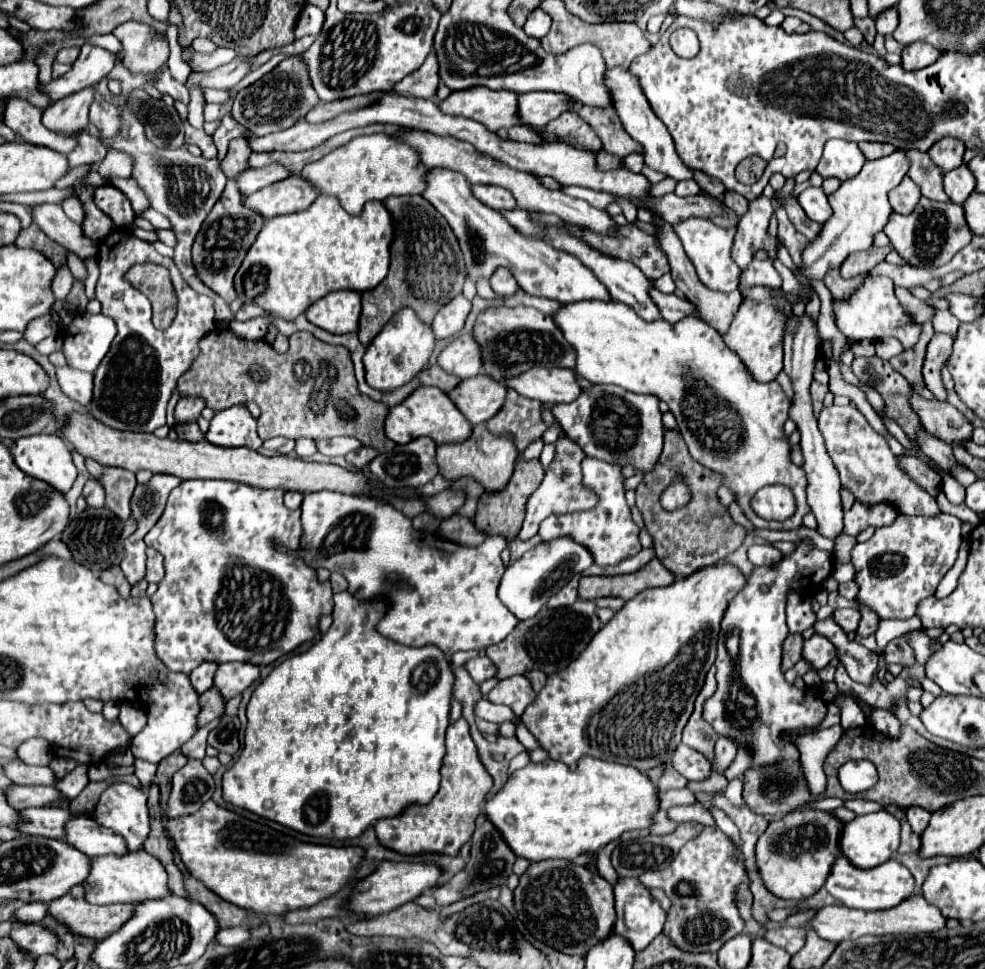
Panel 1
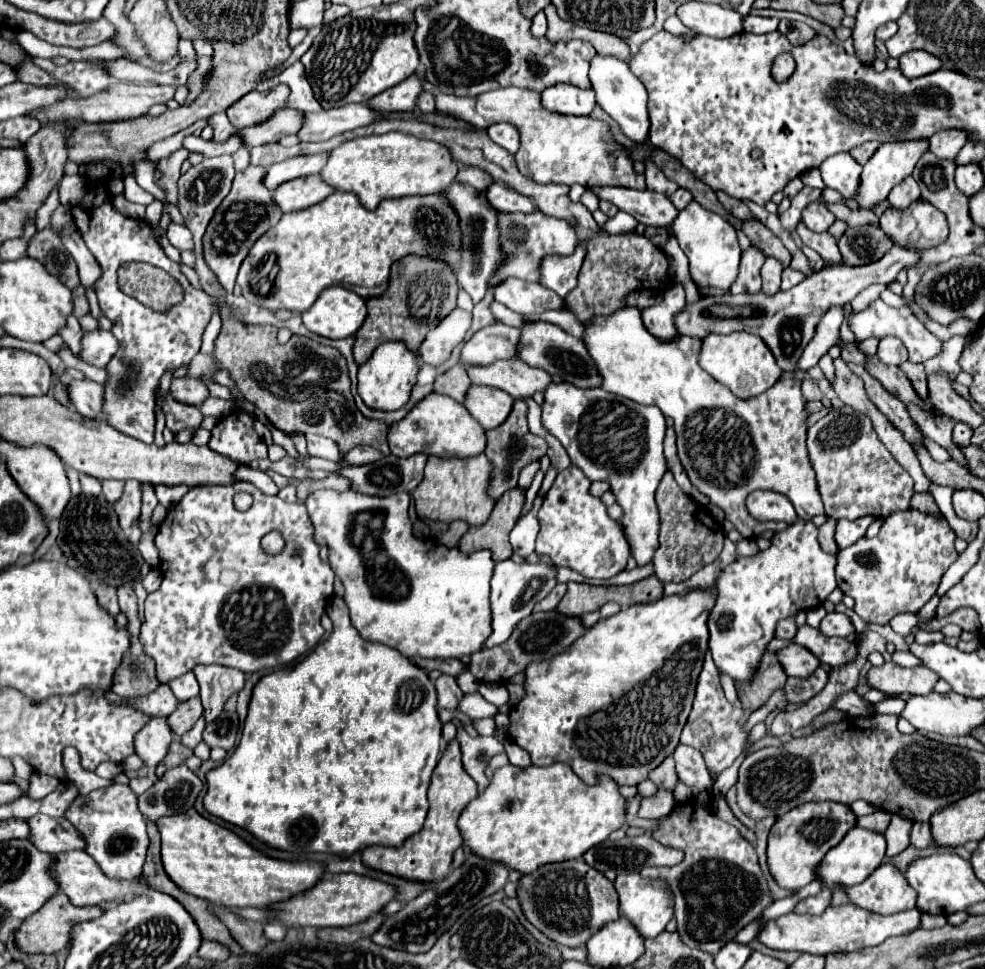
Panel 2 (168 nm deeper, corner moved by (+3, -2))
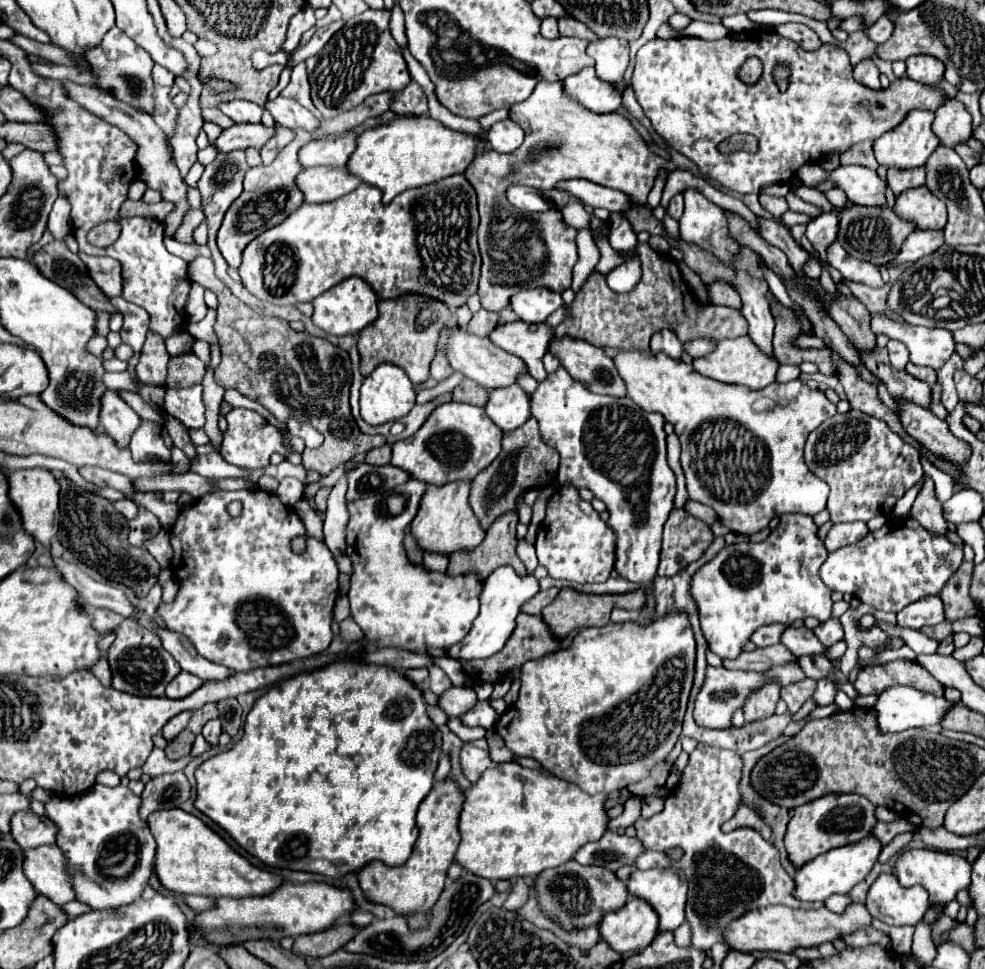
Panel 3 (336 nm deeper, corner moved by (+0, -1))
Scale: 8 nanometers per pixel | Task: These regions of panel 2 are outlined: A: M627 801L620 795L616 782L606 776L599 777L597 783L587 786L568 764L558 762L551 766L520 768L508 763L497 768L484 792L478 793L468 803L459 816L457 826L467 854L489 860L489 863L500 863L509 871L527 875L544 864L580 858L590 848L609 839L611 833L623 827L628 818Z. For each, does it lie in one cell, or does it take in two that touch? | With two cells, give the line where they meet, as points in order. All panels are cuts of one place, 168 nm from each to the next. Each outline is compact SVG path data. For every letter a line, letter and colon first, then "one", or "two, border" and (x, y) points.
A: one

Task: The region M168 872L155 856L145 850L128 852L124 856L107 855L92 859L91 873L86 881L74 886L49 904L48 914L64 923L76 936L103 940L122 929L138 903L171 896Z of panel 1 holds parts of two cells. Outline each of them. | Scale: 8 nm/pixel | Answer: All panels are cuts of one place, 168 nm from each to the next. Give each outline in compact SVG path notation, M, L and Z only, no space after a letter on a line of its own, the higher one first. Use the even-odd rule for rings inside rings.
M145 850L128 852L124 856L107 855L92 859L91 873L82 882L85 888L85 899L96 905L119 903L143 903L150 900L171 896L168 886L168 872L155 856Z
M79 884L71 888L64 896L51 901L48 906L48 914L51 914L56 920L64 923L76 936L86 936L100 941L110 936L110 934L115 933L116 930L122 929L123 923L131 918L137 905L138 902L109 905L91 904L85 899L84 886Z

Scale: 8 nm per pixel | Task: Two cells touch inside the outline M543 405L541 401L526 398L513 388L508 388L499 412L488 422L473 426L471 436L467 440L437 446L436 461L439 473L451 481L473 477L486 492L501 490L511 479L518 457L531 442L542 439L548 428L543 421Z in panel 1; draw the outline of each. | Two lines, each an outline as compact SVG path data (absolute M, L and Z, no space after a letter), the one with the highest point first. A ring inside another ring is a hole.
M508 388L499 412L486 422L488 430L496 435L512 435L522 454L531 442L542 439L548 428L543 421L543 405Z
M487 423L473 426L471 436L467 440L439 444L436 449L436 461L439 465L439 473L443 477L451 481L467 476L473 477L486 492L496 492L506 486L520 456L514 437L509 434L493 434L488 430Z

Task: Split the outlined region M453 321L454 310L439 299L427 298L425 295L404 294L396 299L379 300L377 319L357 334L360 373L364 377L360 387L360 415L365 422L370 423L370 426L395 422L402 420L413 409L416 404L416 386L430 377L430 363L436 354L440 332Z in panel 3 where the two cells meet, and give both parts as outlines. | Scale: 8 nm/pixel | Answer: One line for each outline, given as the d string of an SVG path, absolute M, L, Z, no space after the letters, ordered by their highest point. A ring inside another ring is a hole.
M404 294L396 299L379 300L377 319L357 334L361 375L367 377L380 364L391 363L404 369L416 386L427 381L440 332L453 321L454 310L439 299L427 298L425 295Z
M382 363L371 374L364 377L360 387L360 415L370 426L380 426L387 422L402 420L416 404L416 385L408 378L401 367L391 363Z

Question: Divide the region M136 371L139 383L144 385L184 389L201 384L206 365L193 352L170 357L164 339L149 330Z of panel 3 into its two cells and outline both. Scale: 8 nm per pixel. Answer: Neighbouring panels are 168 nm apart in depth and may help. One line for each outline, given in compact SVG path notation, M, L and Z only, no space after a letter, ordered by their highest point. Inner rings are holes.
M149 330L136 366L139 383L165 388L169 361L170 355L167 352L164 339Z
M193 352L170 357L167 367L166 388L184 389L201 384L206 374L206 365Z

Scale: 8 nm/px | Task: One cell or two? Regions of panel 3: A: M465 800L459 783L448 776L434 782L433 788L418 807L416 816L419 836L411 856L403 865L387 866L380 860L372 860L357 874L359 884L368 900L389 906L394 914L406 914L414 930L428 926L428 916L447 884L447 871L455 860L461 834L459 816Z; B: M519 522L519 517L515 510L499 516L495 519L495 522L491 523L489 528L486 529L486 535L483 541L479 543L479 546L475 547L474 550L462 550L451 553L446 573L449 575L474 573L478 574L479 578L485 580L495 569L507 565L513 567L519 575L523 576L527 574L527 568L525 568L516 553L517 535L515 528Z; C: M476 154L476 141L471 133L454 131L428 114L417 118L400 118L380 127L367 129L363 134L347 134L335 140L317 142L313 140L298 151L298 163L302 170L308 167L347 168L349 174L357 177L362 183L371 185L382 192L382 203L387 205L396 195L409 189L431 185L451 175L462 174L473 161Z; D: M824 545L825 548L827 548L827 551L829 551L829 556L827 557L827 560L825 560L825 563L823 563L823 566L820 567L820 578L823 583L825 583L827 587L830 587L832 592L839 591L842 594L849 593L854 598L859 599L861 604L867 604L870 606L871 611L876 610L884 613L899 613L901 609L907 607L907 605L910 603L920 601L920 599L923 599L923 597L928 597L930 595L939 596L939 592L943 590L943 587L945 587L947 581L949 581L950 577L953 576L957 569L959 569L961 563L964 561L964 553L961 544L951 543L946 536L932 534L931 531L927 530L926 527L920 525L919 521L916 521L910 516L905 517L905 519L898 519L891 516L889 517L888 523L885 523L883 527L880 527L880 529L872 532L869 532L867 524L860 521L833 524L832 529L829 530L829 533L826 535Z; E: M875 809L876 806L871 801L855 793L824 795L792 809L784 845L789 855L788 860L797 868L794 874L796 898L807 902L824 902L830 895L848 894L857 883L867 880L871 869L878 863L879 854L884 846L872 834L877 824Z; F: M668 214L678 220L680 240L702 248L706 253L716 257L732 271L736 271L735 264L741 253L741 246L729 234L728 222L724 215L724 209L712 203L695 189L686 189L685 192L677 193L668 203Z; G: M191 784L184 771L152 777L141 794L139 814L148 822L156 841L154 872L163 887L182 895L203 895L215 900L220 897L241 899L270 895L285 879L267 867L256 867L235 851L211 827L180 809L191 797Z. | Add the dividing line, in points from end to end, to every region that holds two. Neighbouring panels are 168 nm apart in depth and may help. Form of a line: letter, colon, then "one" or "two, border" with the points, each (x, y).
A: one
B: one
C: two, border (356, 136), (354, 149), (346, 160), (344, 167)
D: two, border (870, 532), (856, 542), (829, 552)
E: two, border (871, 834), (869, 833), (858, 841), (853, 840), (818, 854), (797, 869)
F: two, border (683, 192), (683, 212), (678, 219)
G: two, border (178, 808), (157, 810), (147, 818), (148, 821)

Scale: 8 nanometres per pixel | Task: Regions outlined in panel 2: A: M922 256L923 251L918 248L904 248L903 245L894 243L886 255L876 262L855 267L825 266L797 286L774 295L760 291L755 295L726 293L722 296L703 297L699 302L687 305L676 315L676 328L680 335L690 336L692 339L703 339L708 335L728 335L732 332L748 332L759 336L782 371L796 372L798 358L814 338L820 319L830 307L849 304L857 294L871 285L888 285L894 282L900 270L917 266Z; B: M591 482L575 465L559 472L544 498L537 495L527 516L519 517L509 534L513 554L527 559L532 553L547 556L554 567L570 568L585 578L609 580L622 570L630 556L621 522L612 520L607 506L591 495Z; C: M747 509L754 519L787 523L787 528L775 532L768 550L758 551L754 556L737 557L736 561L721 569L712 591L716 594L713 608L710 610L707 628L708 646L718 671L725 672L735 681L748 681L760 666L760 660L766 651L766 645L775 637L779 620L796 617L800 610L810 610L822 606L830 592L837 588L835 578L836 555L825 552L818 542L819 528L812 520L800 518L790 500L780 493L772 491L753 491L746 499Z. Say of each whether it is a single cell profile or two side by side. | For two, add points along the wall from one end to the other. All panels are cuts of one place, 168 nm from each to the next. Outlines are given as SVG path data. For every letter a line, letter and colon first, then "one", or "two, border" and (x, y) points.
A: one
B: two, border (543, 498), (536, 514), (538, 531), (534, 540), (535, 551)
C: one

